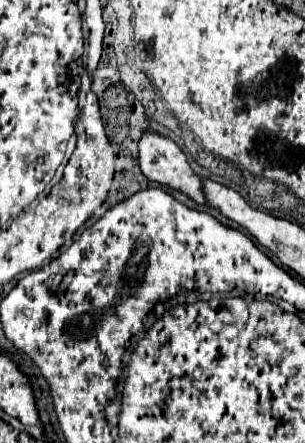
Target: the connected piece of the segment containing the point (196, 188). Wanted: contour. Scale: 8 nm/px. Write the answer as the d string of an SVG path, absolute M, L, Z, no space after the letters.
M146 132L138 148L140 148L140 168L148 180L180 190L196 204L206 204L202 178L196 176L184 152L170 138Z

